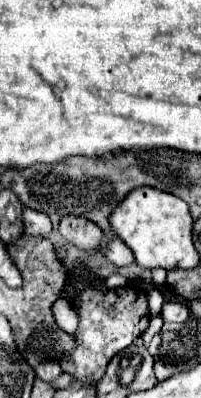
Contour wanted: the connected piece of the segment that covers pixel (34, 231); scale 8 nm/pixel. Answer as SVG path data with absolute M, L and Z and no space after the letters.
M23 208L23 220L25 220L25 234L29 234L29 236L45 238L53 230L49 216L45 216L41 212L33 212L31 208Z

